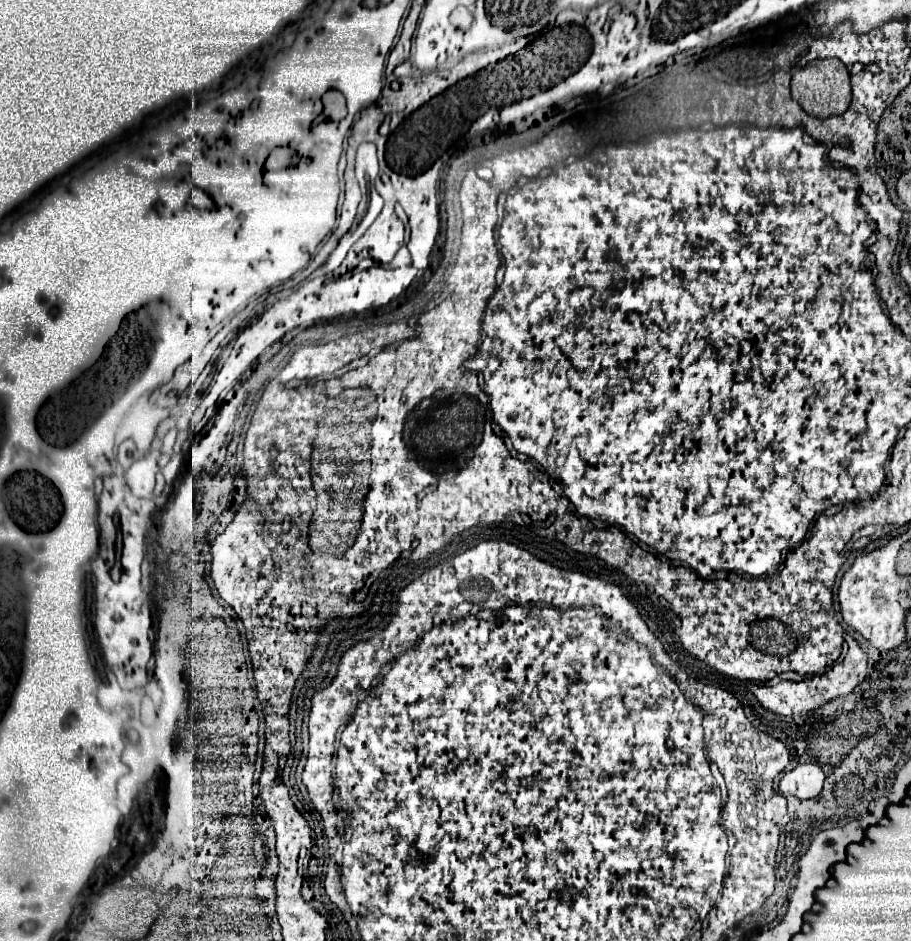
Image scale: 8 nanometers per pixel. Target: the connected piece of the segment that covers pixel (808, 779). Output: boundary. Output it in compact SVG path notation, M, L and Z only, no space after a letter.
M799 764L793 770L785 772L779 782L779 792L783 796L797 796L797 798L815 798L823 788L825 774L819 764Z

